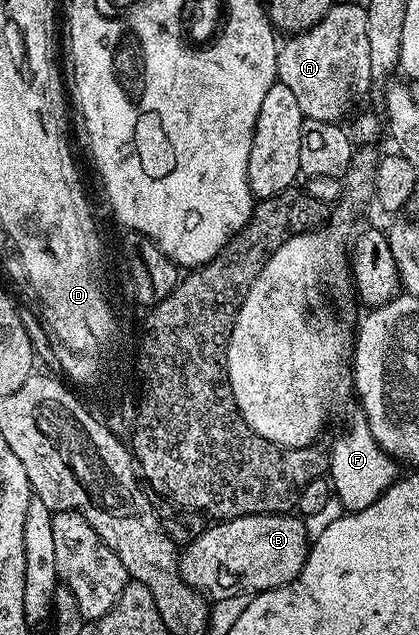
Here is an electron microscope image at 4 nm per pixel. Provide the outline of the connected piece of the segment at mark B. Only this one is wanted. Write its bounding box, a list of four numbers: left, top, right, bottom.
[178,515,310,601]

